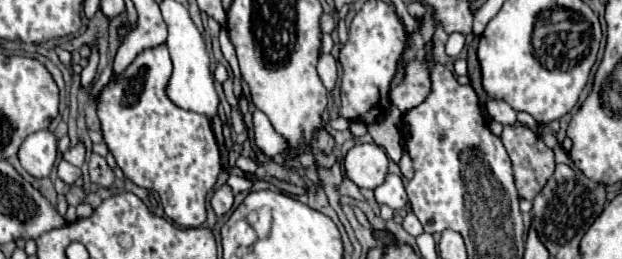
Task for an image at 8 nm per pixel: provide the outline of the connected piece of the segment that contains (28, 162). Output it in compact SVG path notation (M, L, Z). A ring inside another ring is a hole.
M38 131L24 139L18 149L18 159L24 171L36 179L48 177L56 161L56 139L50 131Z

